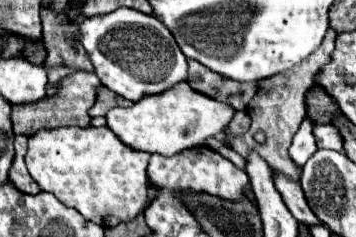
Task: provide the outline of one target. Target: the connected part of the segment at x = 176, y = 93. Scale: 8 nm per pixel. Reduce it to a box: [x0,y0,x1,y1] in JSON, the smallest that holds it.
[105,82,235,156]

